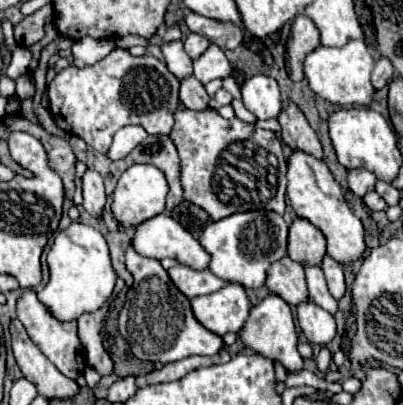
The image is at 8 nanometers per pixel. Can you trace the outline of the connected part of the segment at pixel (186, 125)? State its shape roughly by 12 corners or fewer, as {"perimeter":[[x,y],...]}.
{"perimeter":[[211,108],[169,138],[183,198],[211,220],[285,212],[279,138]]}

